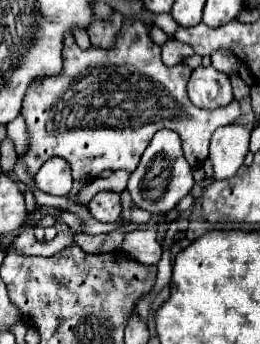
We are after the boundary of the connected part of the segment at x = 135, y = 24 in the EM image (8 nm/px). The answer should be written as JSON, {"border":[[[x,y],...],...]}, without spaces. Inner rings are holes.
{"border":[[[127,20],[123,22],[121,34],[117,38],[117,44],[109,52],[101,52],[95,48],[81,50],[75,44],[75,38],[69,34],[63,50],[63,64],[65,70],[59,78],[41,78],[31,86],[27,92],[27,98],[23,102],[21,116],[27,124],[29,134],[29,146],[25,154],[17,156],[25,162],[27,174],[35,174],[41,164],[47,158],[61,156],[71,164],[73,178],[77,182],[87,182],[91,178],[97,178],[103,170],[127,170],[133,172],[139,164],[141,154],[145,152],[147,144],[151,142],[153,134],[159,128],[171,128],[181,136],[183,154],[191,166],[199,166],[207,160],[209,154],[209,140],[213,132],[221,126],[235,124],[241,106],[237,100],[231,104],[217,108],[217,110],[201,110],[187,98],[185,86],[189,80],[189,68],[187,66],[165,66],[161,62],[161,48],[149,40],[149,26],[145,26],[141,20]]]}

